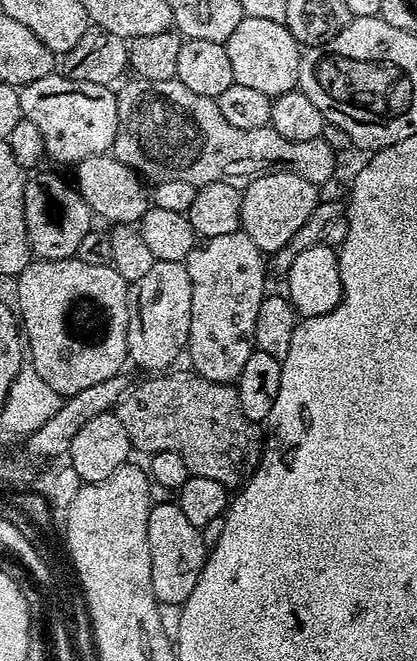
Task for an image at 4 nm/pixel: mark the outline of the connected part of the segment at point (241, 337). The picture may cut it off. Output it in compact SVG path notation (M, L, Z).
M243 230L234 234L218 234L218 238L201 239L190 250L186 261L190 270L190 338L186 349L187 359L192 359L191 371L212 382L232 384L240 379L242 366L254 350L254 322L258 322L258 306L262 306L266 289L264 289L264 268L266 272L265 253L250 242Z

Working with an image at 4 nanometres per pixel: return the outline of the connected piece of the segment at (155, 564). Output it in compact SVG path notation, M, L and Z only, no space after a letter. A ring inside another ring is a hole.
M153 503L148 515L148 541L150 542L150 578L154 594L159 603L183 605L190 598L194 586L204 569L209 549L200 536L200 529L190 526L186 514L182 514L179 503Z

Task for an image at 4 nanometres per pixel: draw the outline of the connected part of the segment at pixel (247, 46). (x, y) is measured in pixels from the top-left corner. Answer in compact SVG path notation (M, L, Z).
M245 16L238 22L234 34L224 44L226 54L230 54L230 66L234 69L234 84L250 86L270 97L278 97L287 92L297 91L300 82L300 57L302 45L290 34L287 26L269 22L267 18Z

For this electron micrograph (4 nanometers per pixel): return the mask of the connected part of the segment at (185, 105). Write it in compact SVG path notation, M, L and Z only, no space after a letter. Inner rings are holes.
M132 78L129 81L129 84L121 83L116 92L118 134L112 143L111 155L140 173L145 181L177 180L199 186L223 180L244 182L265 172L283 170L298 174L306 178L306 182L318 186L337 175L338 153L322 138L310 142L290 142L290 138L282 138L282 134L270 126L258 130L241 130L239 126L230 126L230 122L222 118L222 110L218 110L213 97L194 94L194 90L182 86L182 82L177 79L150 82Z

